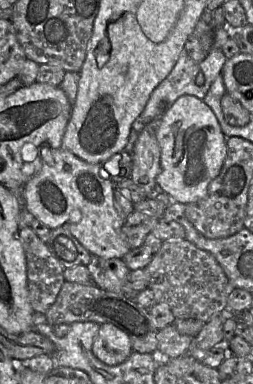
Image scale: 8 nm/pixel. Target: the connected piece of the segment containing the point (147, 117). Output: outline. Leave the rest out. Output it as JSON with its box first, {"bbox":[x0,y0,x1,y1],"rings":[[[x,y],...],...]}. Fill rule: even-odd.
{"bbox":[132,48,227,132],"rings":[[[212,48],[206,58],[201,62],[194,61],[183,50],[169,75],[154,89],[140,117],[133,123],[132,129],[140,132],[147,124],[159,118],[176,99],[184,95],[192,95],[201,100],[206,96],[212,82],[221,73],[227,61],[221,49]]]}

